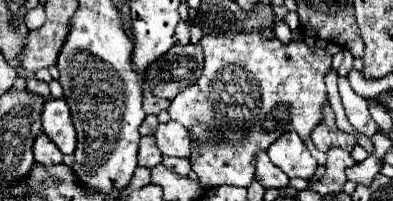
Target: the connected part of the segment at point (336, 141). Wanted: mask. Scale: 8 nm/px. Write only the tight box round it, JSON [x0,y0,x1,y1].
[311,105,355,151]

